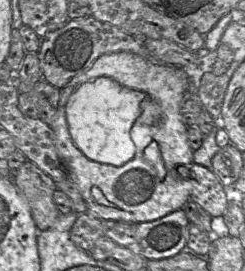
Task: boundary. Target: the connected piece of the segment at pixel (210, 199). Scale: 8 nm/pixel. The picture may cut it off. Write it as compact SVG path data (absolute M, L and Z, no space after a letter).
M192 163L192 191L190 199L212 218L223 216L228 207L228 189L211 168Z

